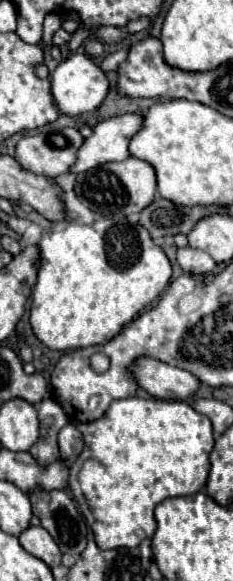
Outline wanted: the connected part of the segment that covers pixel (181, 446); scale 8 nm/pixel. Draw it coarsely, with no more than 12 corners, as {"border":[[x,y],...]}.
{"border":[[126,397],[74,423],[68,485],[100,549],[140,545],[198,493],[212,423]]}

